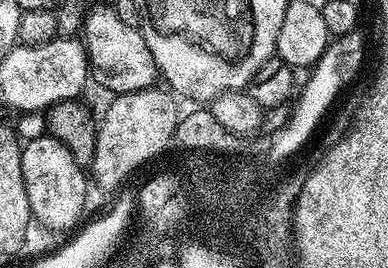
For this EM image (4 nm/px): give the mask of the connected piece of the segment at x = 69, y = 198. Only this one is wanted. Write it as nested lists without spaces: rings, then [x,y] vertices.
[[[41,134],[21,147],[20,157],[26,198],[30,202],[35,223],[45,224],[56,232],[64,232],[72,227],[75,229],[81,223],[80,215],[88,204],[90,180],[85,169],[80,168],[78,162],[74,162],[74,154],[70,154],[70,150],[66,150],[66,146],[58,142],[58,138]]]

